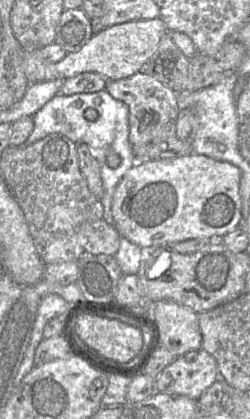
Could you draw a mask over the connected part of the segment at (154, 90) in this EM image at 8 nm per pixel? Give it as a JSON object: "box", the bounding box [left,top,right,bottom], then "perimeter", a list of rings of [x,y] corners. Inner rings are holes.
{"box":[105,71,180,148],"perimeter":[[[146,71],[128,78],[108,81],[105,90],[129,107],[129,142],[132,148],[149,144],[161,127],[176,121],[180,112],[179,95]]]}

